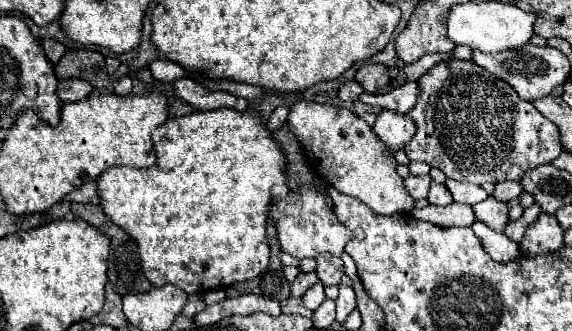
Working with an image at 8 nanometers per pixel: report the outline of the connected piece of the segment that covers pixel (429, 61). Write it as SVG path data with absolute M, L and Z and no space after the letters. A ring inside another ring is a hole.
M436 53L436 55L424 55L424 57L420 57L418 61L414 61L414 63L410 63L410 65L404 65L404 73L406 73L406 77L408 79L414 79L414 81L418 81L430 67L434 67L436 63L440 63L440 61L448 61L452 55L446 55L446 53Z

